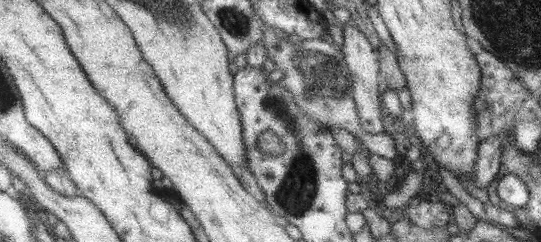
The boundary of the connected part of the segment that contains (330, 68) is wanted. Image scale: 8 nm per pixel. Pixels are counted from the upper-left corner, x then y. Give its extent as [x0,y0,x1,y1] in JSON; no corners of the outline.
[263,24,397,159]

